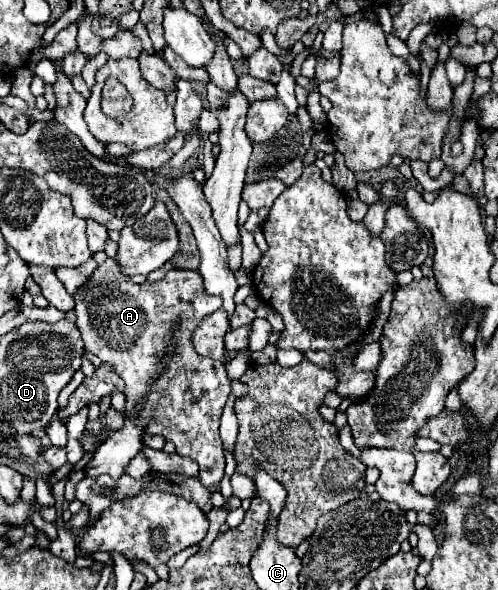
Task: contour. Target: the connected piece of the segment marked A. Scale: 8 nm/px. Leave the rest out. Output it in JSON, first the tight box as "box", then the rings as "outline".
{"box":[76,270,230,486],"outline":[[[168,270],[164,278],[156,282],[132,284],[130,280],[96,286],[76,300],[76,326],[84,340],[84,350],[96,354],[104,364],[124,380],[126,416],[142,434],[160,434],[176,446],[176,452],[192,458],[198,466],[198,480],[204,486],[220,484],[224,476],[224,446],[218,436],[220,414],[230,396],[228,376],[222,362],[196,354],[192,346],[192,334],[202,324],[204,316],[220,308],[220,298],[206,294],[204,278],[198,270]]]}

